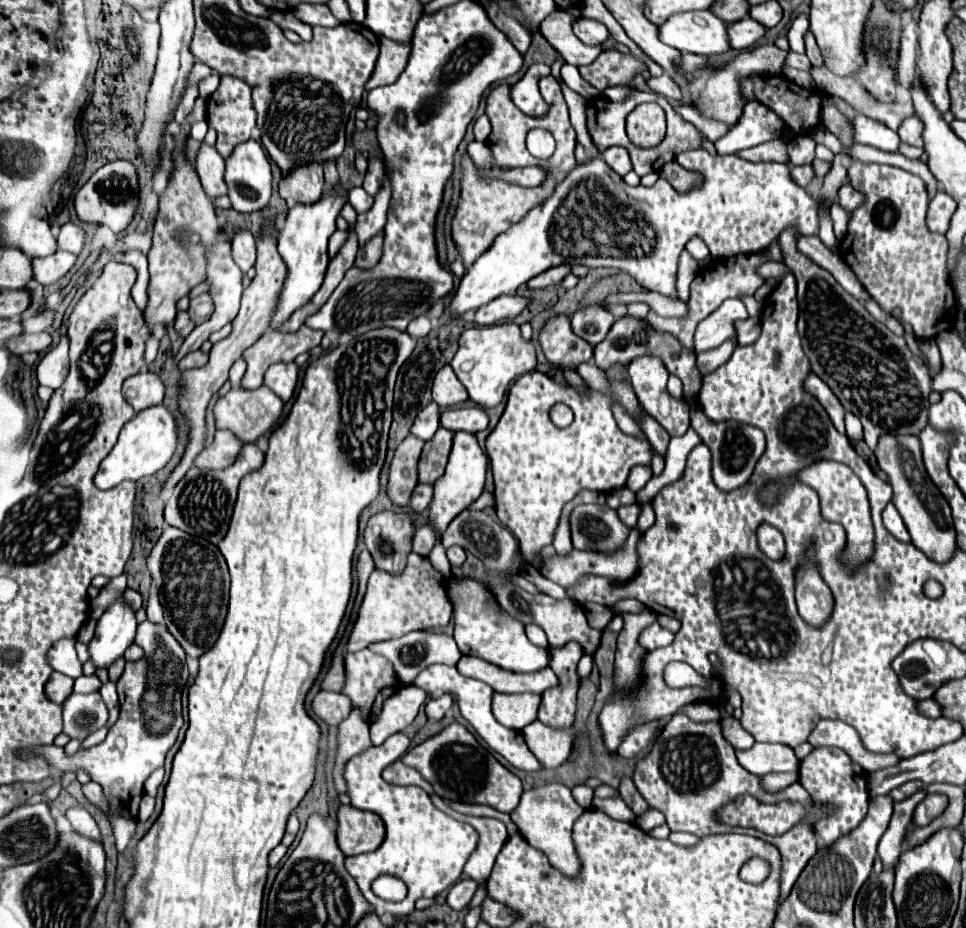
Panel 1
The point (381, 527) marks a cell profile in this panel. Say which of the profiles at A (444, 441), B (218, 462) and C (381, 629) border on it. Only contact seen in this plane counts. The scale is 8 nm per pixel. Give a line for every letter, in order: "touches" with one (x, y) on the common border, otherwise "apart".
A: apart
B: apart
C: touches (395, 573)

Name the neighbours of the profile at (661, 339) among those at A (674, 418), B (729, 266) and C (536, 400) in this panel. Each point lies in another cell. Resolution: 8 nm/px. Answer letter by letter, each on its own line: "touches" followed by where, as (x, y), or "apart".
A: touches (649, 355)
B: touches (669, 333)
C: touches (615, 364)

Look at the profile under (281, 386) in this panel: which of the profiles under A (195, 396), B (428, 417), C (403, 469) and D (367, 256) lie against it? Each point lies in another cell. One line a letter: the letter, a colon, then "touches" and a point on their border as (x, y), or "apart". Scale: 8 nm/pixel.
A: apart
B: apart
C: apart
D: apart

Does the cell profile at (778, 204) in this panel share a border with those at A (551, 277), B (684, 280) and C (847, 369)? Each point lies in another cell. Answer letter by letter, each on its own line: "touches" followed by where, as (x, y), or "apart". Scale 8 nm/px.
A: touches (547, 270)
B: touches (677, 274)
C: touches (786, 230)

